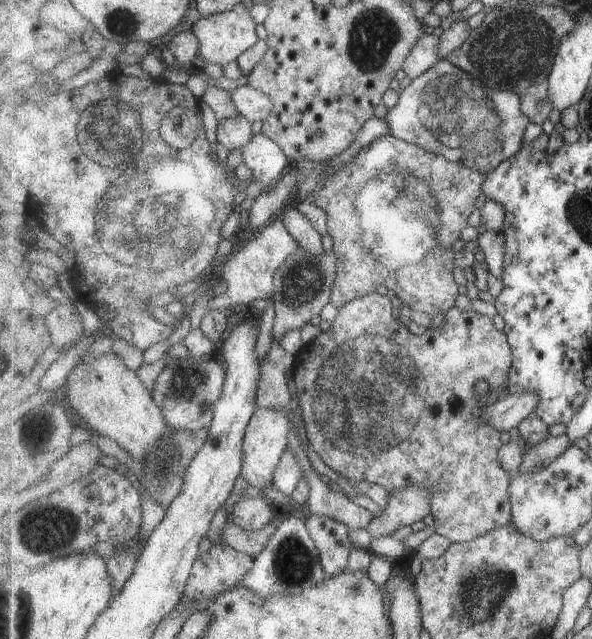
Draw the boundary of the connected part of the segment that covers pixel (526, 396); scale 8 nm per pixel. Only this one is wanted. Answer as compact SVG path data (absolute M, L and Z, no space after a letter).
M518 393L502 398L483 410L483 421L502 432L518 428L539 405L536 393Z

